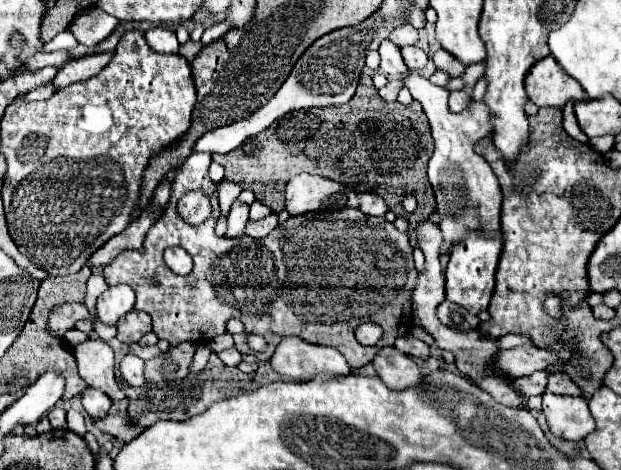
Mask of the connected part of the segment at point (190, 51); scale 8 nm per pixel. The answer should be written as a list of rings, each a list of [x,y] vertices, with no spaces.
[[[189,39],[185,45],[181,45],[179,55],[183,55],[187,61],[193,61],[199,49],[203,49],[203,43],[201,43],[201,41],[197,41],[197,43],[195,43],[195,41],[191,41],[191,39]]]

